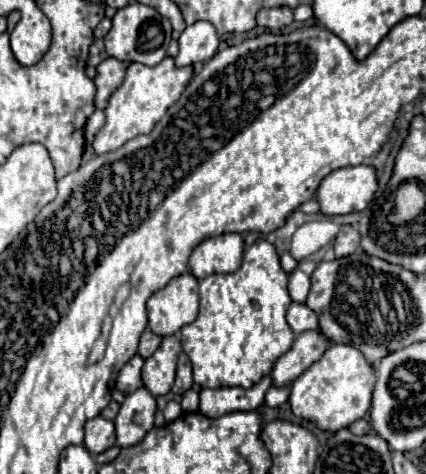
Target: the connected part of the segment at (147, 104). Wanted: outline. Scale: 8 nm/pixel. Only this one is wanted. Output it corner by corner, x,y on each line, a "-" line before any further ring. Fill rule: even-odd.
166,56
158,66
150,68
144,64
130,64
126,68
126,78
122,86
110,96
104,128
96,134
96,140
92,142
96,154
106,154
118,150
122,144
126,144
130,138
136,138
140,134
150,134
152,128
158,124
158,120
166,114
166,110
180,98
186,84
190,82
194,74
194,66
178,68
174,64
172,56

